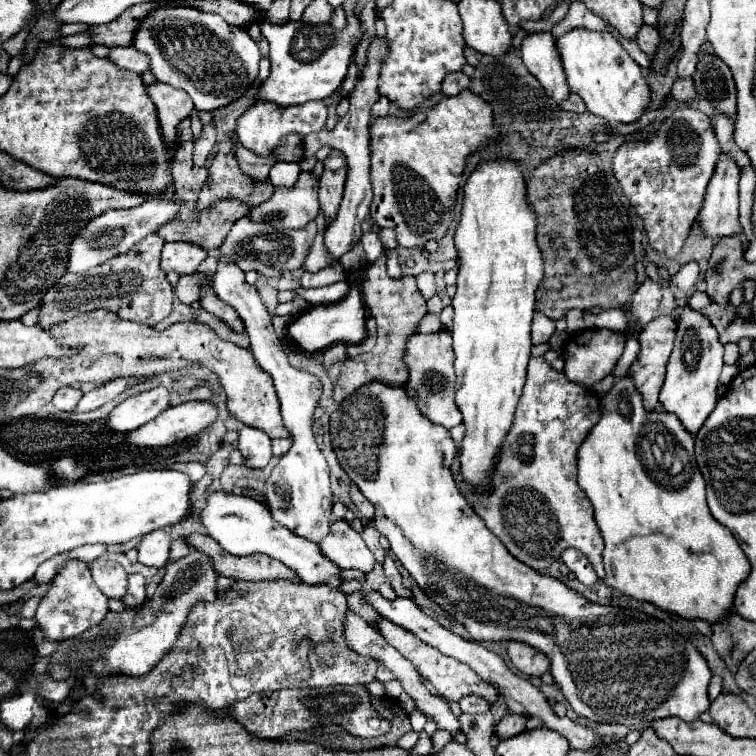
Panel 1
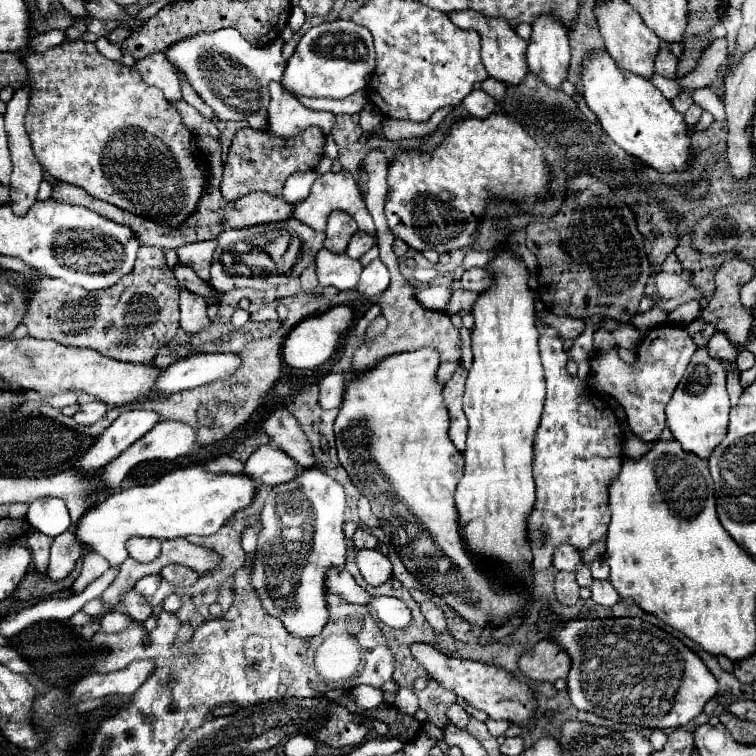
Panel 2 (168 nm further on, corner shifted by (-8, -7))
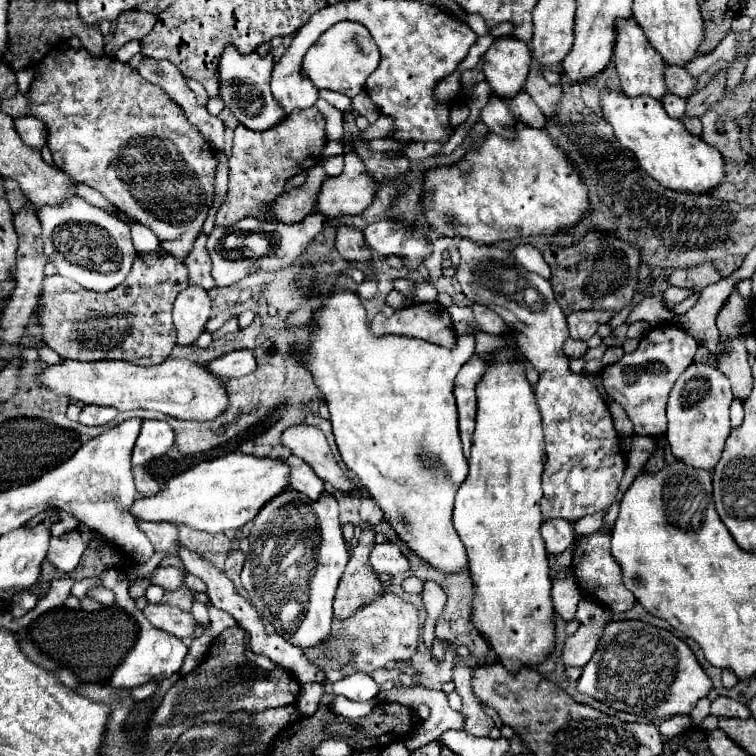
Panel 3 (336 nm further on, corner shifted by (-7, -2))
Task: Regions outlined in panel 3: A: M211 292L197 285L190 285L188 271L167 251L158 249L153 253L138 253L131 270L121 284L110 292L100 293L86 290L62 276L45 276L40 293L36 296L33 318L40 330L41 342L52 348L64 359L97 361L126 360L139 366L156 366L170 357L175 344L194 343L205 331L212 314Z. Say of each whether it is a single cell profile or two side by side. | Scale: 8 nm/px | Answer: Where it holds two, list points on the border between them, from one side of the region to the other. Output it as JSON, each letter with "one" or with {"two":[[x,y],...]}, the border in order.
{"A":{"two":[[190,285],[187,285],[175,297],[171,310],[177,342]]}}

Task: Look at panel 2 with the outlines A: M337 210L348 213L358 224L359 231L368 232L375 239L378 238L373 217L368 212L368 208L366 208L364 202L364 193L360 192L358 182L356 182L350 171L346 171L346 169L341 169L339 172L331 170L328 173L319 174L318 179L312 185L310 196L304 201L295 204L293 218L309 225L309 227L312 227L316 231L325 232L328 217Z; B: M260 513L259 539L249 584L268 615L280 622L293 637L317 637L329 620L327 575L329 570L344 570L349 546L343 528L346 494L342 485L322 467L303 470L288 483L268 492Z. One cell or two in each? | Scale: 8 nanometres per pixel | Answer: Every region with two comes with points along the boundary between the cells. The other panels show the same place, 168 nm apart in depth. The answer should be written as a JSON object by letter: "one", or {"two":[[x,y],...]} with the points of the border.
{"A":"one","B":"one"}

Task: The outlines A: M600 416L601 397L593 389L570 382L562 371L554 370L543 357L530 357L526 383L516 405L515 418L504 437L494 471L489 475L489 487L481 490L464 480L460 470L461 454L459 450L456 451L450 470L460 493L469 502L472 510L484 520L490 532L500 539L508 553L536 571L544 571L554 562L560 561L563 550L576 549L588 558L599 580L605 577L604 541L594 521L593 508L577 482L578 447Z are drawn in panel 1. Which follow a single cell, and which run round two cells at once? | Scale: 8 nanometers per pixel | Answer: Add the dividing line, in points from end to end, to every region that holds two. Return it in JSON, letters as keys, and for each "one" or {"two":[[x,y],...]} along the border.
{"A":"one"}

